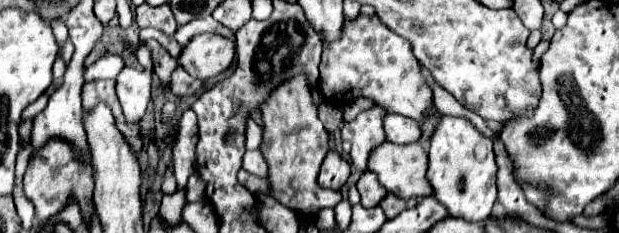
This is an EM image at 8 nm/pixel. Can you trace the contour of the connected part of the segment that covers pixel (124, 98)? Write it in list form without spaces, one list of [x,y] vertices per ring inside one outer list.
[[[124,66],[116,78],[116,94],[126,122],[138,124],[150,102],[150,72]]]

